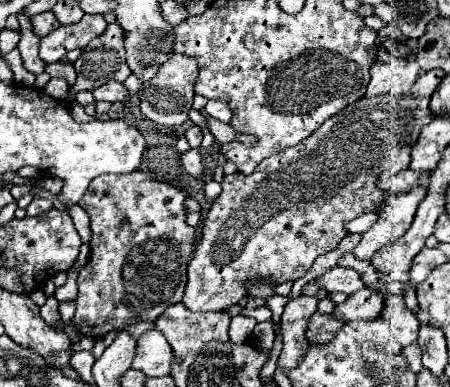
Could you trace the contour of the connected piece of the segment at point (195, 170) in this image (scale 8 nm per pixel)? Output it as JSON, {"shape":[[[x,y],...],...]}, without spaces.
{"shape":[[[189,149],[187,153],[181,155],[183,167],[185,171],[193,177],[193,179],[203,179],[205,175],[205,165],[203,165],[203,155],[199,149]]]}

